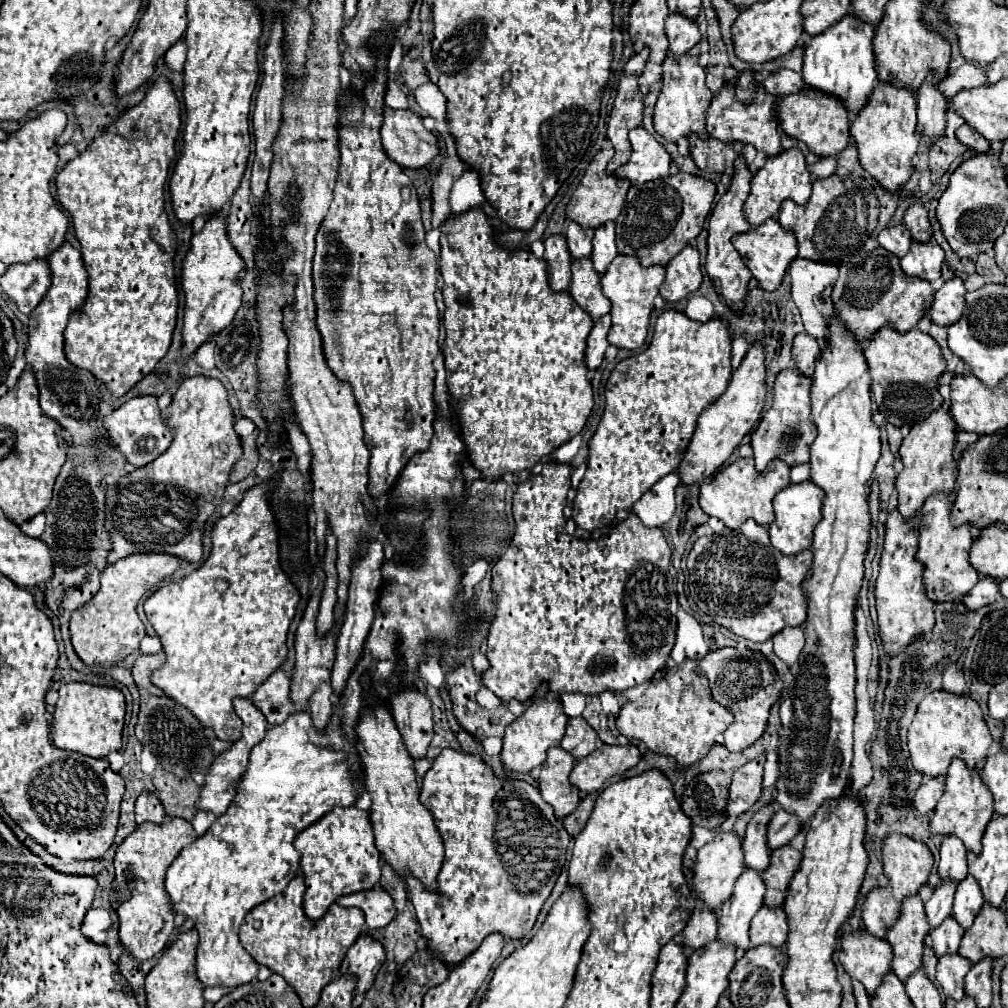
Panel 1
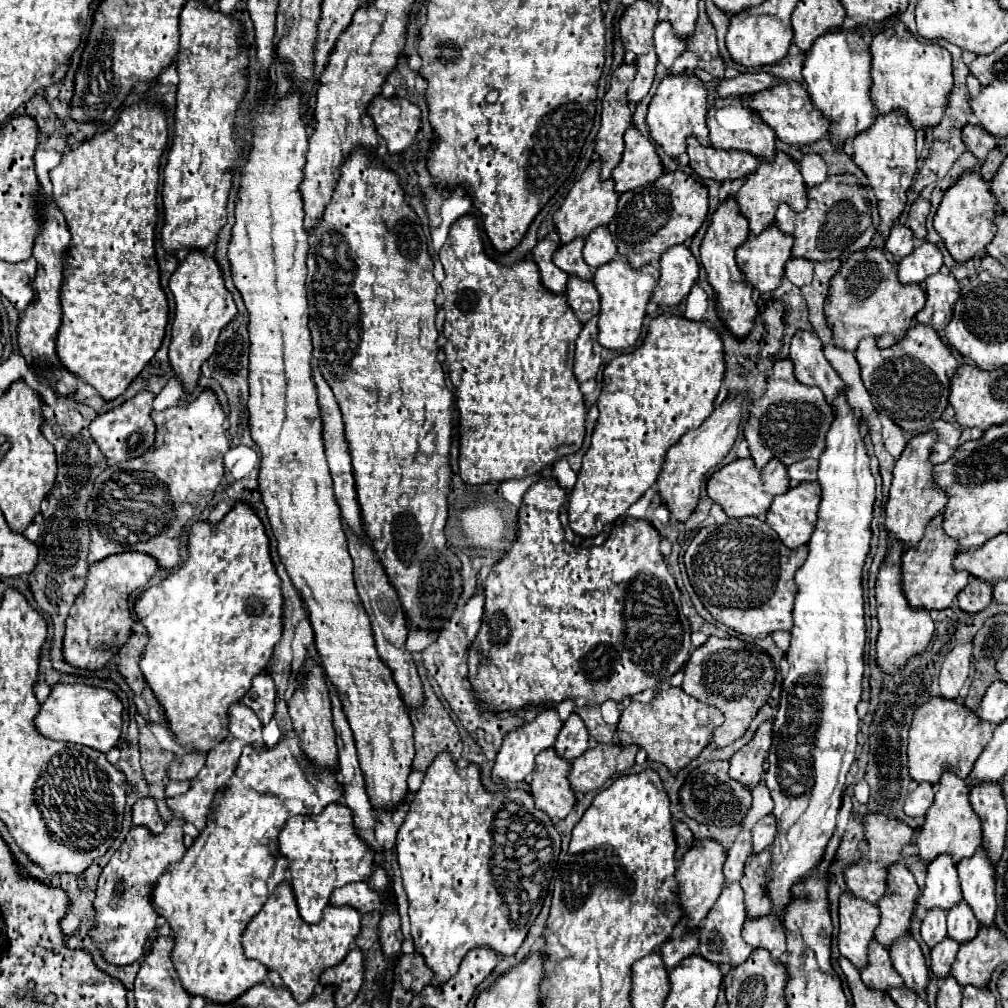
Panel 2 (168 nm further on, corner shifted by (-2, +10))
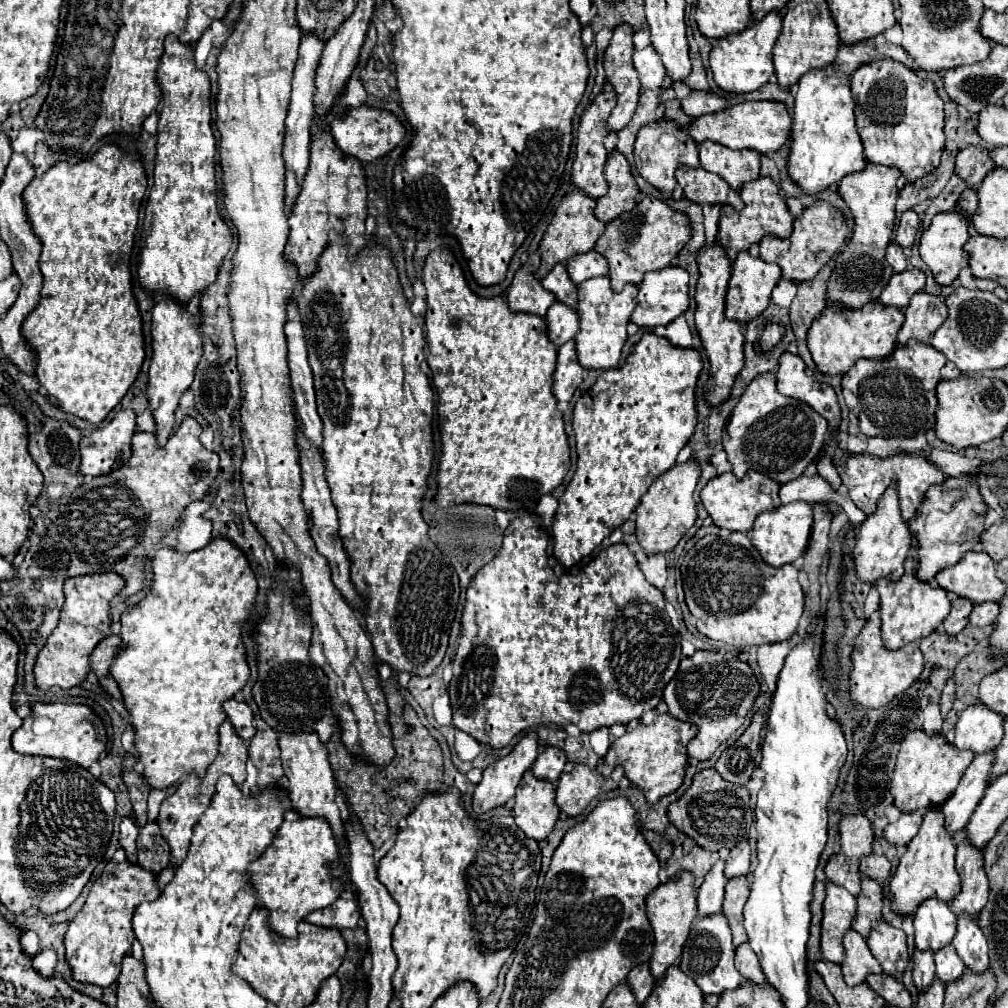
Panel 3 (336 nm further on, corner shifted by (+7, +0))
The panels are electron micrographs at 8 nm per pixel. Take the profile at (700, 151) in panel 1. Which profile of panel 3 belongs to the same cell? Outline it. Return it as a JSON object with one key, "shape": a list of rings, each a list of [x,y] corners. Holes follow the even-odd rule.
{"shape":[[[679,168],[675,178],[683,188],[685,198],[695,204],[729,204],[737,210],[743,208],[743,202],[735,192],[733,198],[727,198],[731,188],[717,174],[707,174],[703,168]]]}

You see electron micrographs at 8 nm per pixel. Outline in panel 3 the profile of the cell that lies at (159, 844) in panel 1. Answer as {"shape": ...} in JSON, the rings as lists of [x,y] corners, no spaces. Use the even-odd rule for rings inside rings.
{"shape":[[[123,850],[113,854],[101,878],[93,882],[83,908],[69,922],[63,938],[65,962],[71,968],[73,980],[101,988],[115,984],[119,976],[119,962],[129,954],[131,944],[135,942],[135,934],[131,930],[133,912],[143,900],[155,900],[159,896],[155,878],[157,876],[153,872],[143,870],[137,864],[129,864]]]}

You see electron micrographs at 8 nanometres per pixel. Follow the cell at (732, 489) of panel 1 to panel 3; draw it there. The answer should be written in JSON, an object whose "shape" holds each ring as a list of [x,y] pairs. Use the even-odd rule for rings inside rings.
{"shape":[[[749,470],[743,480],[737,480],[735,474],[727,472],[707,482],[707,486],[701,492],[701,502],[717,528],[727,528],[731,532],[749,532],[759,512],[775,510],[777,506],[781,506],[777,492],[779,484],[755,470]]]}

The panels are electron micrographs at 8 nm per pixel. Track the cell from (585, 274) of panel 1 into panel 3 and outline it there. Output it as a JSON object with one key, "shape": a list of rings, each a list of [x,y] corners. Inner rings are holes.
{"shape":[[[555,302],[547,314],[545,314],[545,322],[547,322],[547,336],[549,340],[559,348],[565,342],[573,340],[575,334],[579,332],[579,318],[575,314],[573,308],[563,306],[561,302]]]}

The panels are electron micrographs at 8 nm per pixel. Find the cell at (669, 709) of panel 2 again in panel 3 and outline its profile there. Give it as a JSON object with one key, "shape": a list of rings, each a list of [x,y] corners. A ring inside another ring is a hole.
{"shape":[[[657,714],[651,724],[641,724],[611,744],[607,756],[603,758],[601,774],[611,776],[617,766],[623,766],[629,782],[643,790],[647,804],[653,806],[659,798],[675,792],[683,784],[687,768],[687,742],[693,736],[695,726],[669,718],[669,714]]]}

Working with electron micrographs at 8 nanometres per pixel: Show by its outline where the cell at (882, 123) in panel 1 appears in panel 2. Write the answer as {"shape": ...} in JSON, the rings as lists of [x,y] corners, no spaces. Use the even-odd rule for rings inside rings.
{"shape":[[[892,110],[886,116],[878,114],[874,118],[874,124],[866,130],[860,132],[854,138],[854,162],[864,170],[864,174],[870,178],[870,186],[876,192],[878,206],[880,206],[880,226],[878,232],[888,238],[888,232],[894,224],[894,220],[902,214],[906,206],[906,192],[912,186],[916,168],[918,168],[918,158],[916,158],[916,130],[910,124],[906,112],[902,110]]]}

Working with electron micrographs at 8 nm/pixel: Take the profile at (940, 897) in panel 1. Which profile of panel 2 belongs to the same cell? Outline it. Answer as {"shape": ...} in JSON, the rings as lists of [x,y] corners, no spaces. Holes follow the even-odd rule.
{"shape":[[[932,908],[922,920],[922,940],[932,948],[946,936],[946,912],[942,908]]]}

